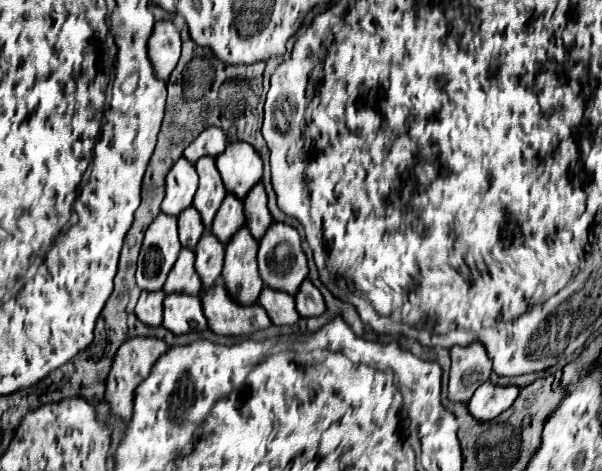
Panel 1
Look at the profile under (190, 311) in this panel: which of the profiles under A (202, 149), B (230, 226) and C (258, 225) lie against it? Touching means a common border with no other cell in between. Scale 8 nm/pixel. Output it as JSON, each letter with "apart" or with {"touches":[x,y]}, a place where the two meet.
{"A":"apart","B":"apart","C":"apart"}

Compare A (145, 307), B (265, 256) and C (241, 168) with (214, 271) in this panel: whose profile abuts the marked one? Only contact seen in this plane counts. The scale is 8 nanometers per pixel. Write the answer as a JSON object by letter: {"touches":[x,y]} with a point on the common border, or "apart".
{"A":"apart","B":"apart","C":"apart"}

